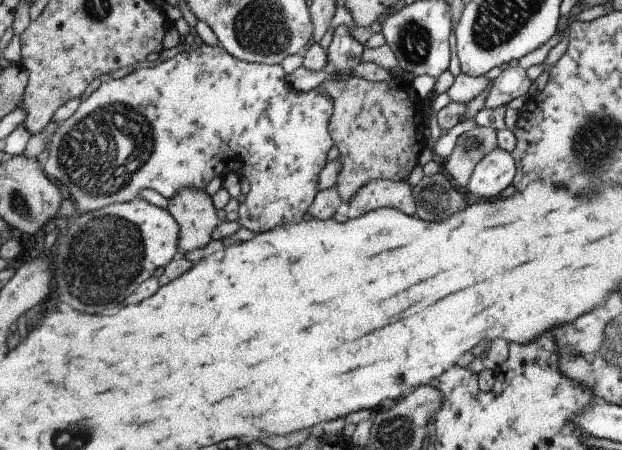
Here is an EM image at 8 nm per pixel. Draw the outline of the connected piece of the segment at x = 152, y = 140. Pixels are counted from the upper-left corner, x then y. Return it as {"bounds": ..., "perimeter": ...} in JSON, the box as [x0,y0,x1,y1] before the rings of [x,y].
{"bounds":[46,42,336,236],"perimeter":[[[202,42],[200,46],[196,46],[188,52],[182,52],[172,60],[166,60],[160,66],[142,68],[142,70],[136,70],[136,72],[132,72],[132,74],[128,74],[120,80],[108,80],[108,82],[100,84],[100,88],[92,96],[82,100],[78,112],[74,116],[66,118],[60,124],[60,128],[54,132],[52,142],[50,142],[50,160],[46,164],[46,174],[56,178],[62,186],[66,186],[70,190],[70,200],[76,202],[78,212],[86,214],[86,212],[96,212],[96,210],[102,210],[102,208],[108,208],[108,206],[132,202],[132,200],[140,198],[140,192],[144,188],[154,190],[154,192],[162,194],[168,200],[174,200],[176,194],[180,194],[182,190],[186,190],[186,188],[206,190],[206,186],[214,178],[224,178],[224,172],[230,172],[230,168],[238,168],[240,178],[244,176],[250,184],[246,200],[238,208],[238,214],[240,214],[238,220],[242,222],[242,228],[248,228],[258,236],[258,234],[264,234],[264,232],[268,232],[276,226],[294,226],[294,224],[304,222],[310,206],[316,202],[316,196],[320,194],[318,178],[320,178],[322,170],[326,170],[328,152],[334,146],[334,140],[332,140],[332,134],[330,134],[330,122],[332,122],[334,110],[336,110],[336,104],[320,88],[314,88],[310,92],[298,92],[288,82],[288,76],[286,76],[282,66],[242,62],[242,60],[234,58],[232,54],[228,54],[222,46],[208,46],[208,44]]]}

